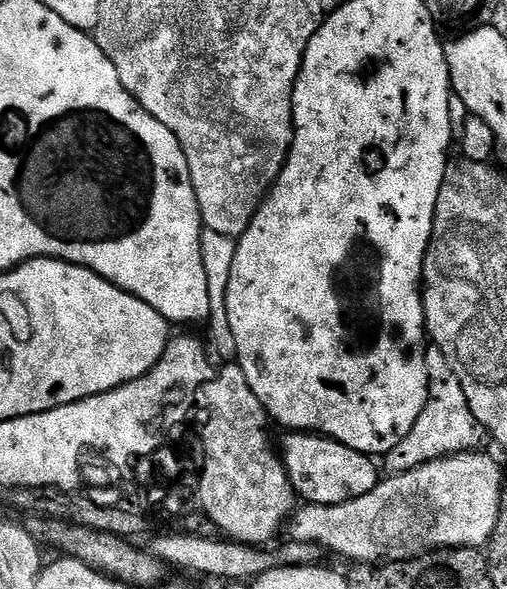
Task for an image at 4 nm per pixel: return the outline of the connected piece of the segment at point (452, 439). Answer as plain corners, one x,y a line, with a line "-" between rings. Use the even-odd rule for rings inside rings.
427,346
426,368
428,369
428,401
424,405
424,413
416,417
416,425
412,425
412,433
408,433
408,437
404,437
404,441
400,441
396,449
392,449
384,456
384,467
386,463
390,475
411,471
428,461
458,455
462,451
475,450
481,444
478,442
484,439
484,432
468,405
468,397
464,397
464,385
460,385
460,377
456,377
441,347

